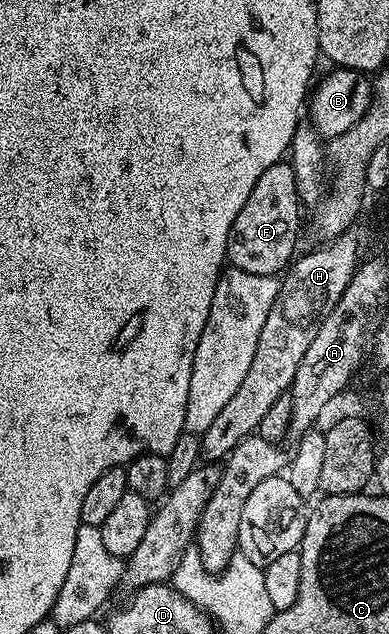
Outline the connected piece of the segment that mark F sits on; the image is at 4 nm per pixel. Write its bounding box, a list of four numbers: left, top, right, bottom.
[226,162,298,276]

